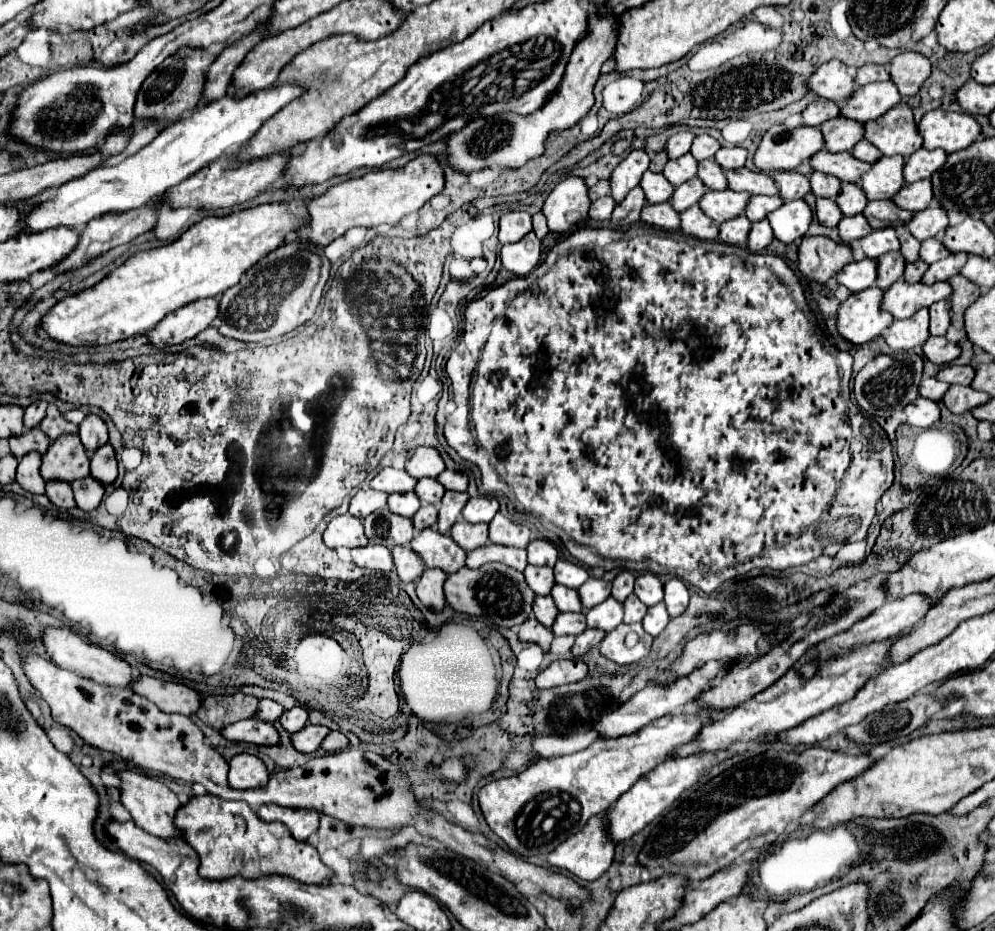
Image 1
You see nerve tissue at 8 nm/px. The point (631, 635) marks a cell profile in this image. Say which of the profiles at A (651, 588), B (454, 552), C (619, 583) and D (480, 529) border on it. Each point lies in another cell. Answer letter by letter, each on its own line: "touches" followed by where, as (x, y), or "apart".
A: apart
B: apart
C: apart
D: apart

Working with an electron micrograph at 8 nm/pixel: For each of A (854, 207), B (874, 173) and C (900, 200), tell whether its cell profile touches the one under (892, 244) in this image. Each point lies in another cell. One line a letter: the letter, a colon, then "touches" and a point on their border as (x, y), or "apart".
A: apart
B: apart
C: apart

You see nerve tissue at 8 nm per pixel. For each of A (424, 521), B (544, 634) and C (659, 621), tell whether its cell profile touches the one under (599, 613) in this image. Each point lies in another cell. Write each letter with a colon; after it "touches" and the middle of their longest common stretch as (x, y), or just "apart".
A: apart
B: apart
C: apart

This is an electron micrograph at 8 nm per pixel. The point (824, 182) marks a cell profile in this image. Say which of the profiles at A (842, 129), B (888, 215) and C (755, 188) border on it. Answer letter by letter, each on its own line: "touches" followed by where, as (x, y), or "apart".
A: apart
B: apart
C: apart

